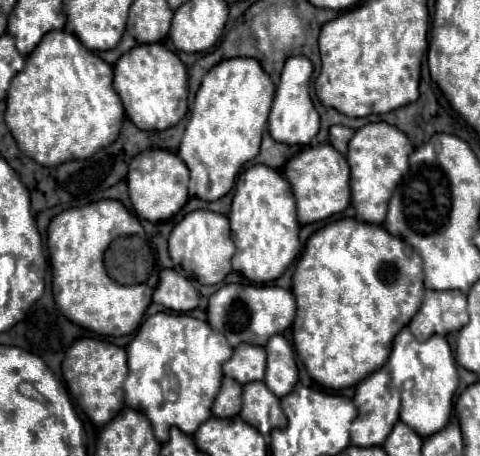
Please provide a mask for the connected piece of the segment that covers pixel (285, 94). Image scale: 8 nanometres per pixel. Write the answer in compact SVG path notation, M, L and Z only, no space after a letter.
M291 56L285 60L283 72L281 72L281 82L275 92L273 108L269 112L269 134L275 142L287 144L287 146L307 146L319 132L319 114L311 102L309 96L309 80L311 80L313 66L309 58L305 56Z

